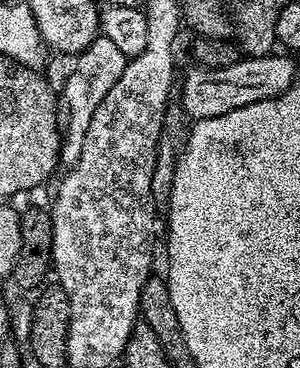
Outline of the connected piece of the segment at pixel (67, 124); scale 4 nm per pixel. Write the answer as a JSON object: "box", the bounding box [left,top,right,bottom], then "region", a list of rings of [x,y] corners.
{"box":[58,36,129,168],"region":[[[98,36],[90,45],[75,55],[72,71],[68,74],[68,79],[64,82],[64,87],[58,90],[58,114],[62,119],[62,141],[60,144],[60,166],[71,168],[78,160],[78,156],[82,154],[82,140],[86,140],[86,128],[90,128],[90,120],[94,120],[94,112],[98,108],[98,104],[102,104],[102,100],[106,100],[106,92],[110,92],[110,88],[114,88],[114,84],[118,84],[118,76],[122,76],[122,72],[126,68],[129,58],[121,50],[118,49],[111,40],[106,40],[102,36]]]}

